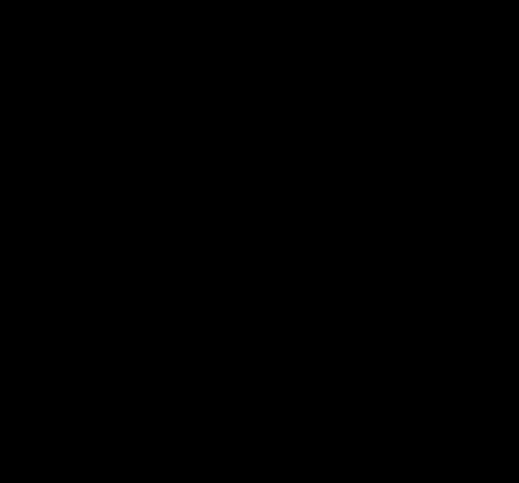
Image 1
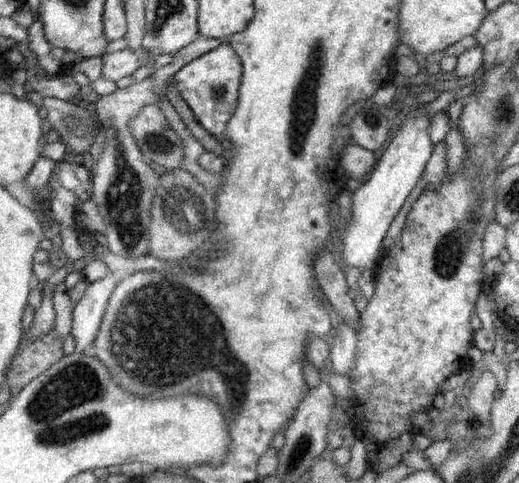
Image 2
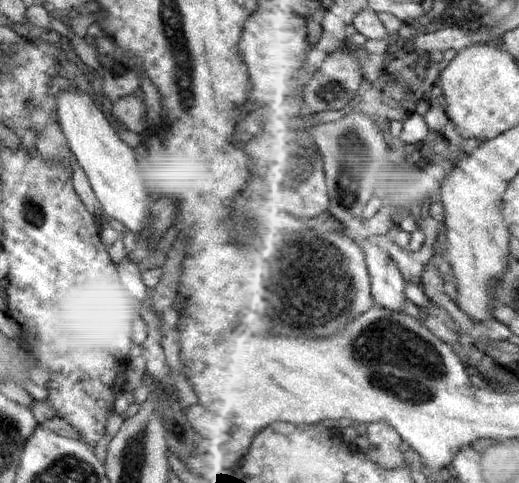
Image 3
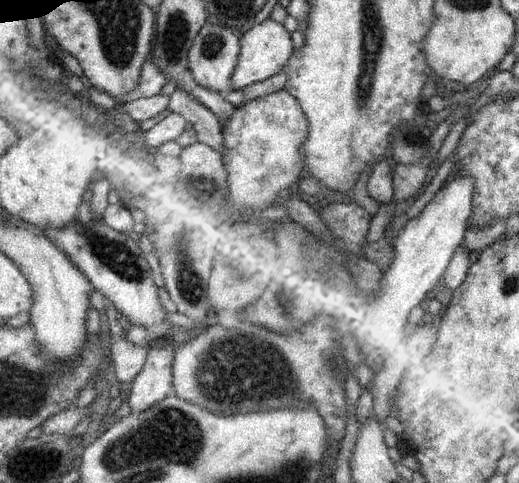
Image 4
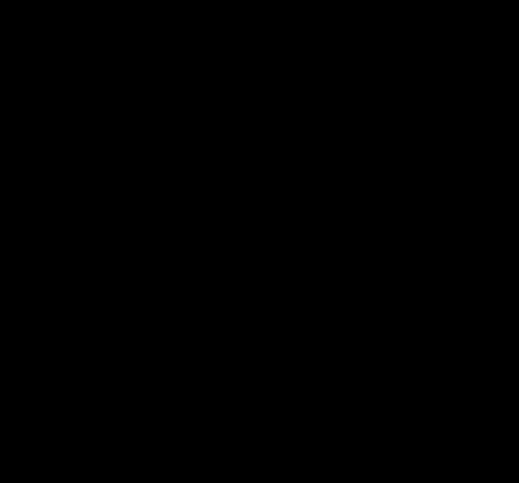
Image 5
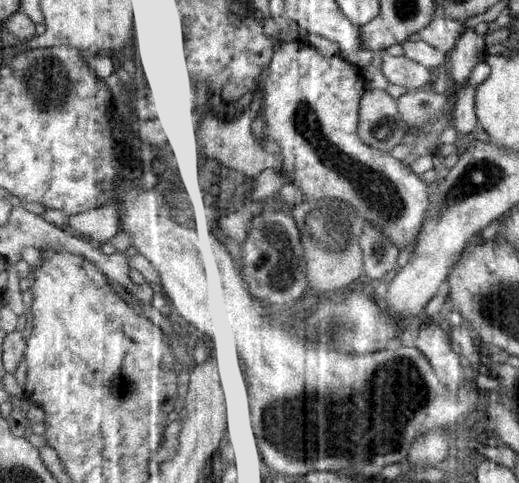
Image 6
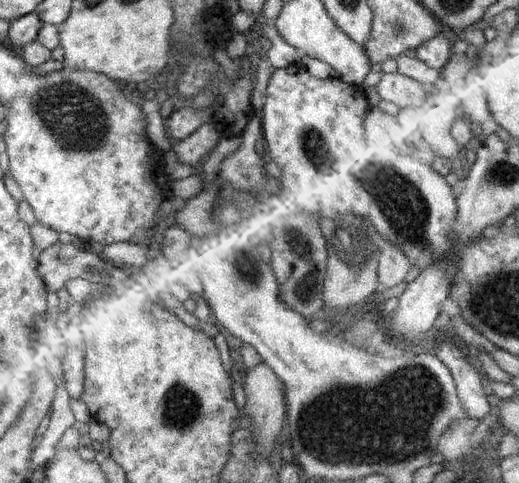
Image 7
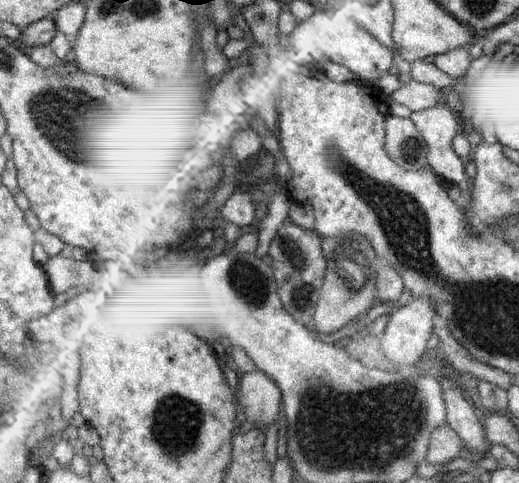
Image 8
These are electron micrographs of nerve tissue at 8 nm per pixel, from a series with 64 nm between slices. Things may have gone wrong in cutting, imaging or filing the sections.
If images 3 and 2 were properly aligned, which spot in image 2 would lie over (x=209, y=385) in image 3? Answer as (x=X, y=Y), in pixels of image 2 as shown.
(x=260, y=425)

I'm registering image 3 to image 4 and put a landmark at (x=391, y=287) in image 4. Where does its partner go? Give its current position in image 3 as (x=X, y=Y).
(x=155, y=212)

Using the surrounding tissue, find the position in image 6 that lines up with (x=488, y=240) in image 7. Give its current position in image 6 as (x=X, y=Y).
(x=473, y=237)

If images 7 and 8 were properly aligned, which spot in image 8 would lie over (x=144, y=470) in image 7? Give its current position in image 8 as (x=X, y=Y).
(x=134, y=477)

